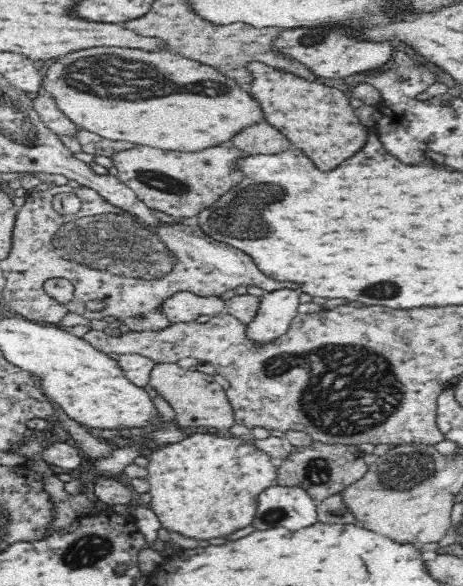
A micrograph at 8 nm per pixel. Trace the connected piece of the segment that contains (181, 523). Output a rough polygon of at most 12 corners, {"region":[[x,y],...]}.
{"region":[[204,431],[153,452],[148,506],[213,539],[253,521],[276,458]]}

